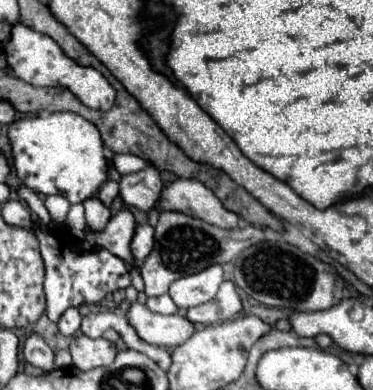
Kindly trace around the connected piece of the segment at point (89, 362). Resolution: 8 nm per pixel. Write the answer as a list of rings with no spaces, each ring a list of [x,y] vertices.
[[[78,335],[78,337],[72,337],[72,341],[70,341],[72,365],[78,367],[80,371],[106,367],[114,361],[116,353],[118,353],[116,345],[104,337],[90,339],[86,335]]]

